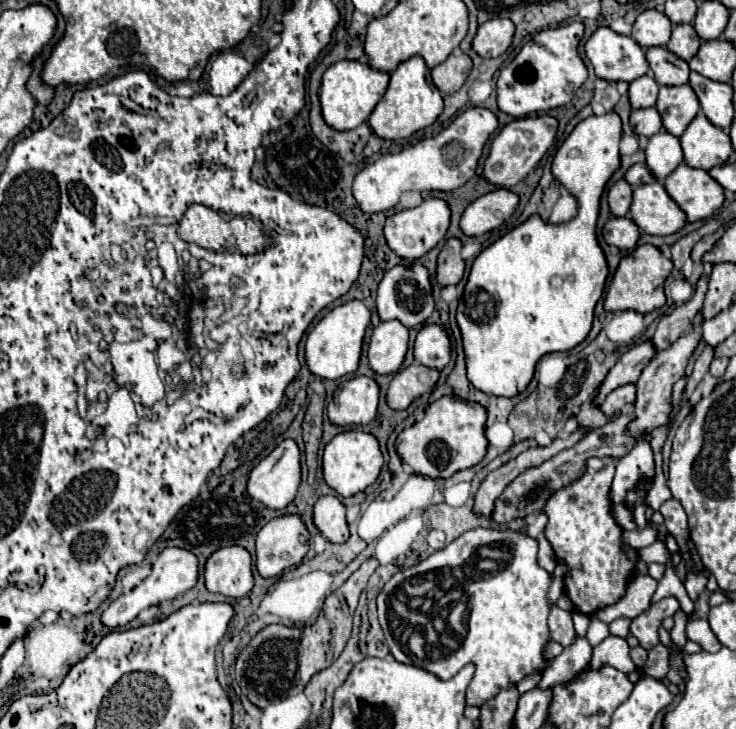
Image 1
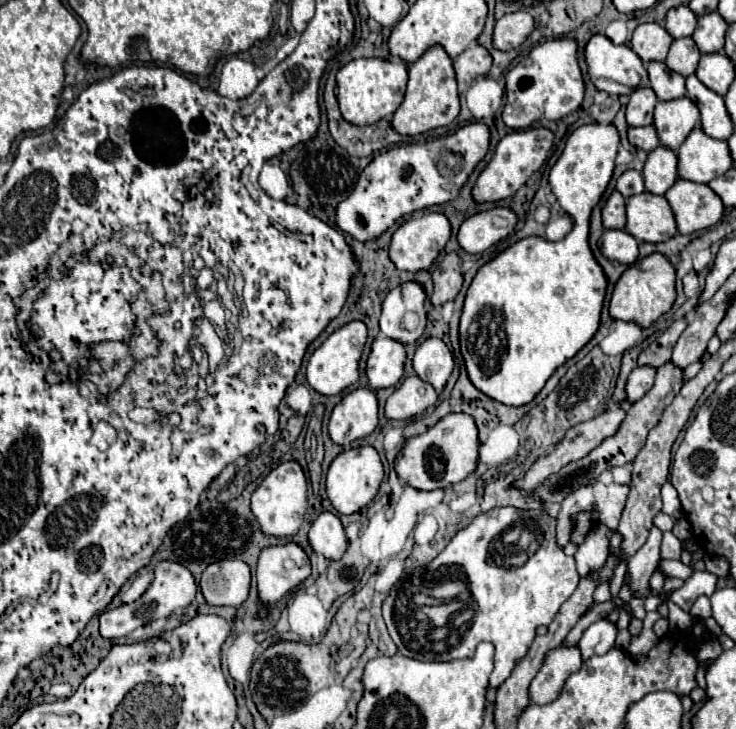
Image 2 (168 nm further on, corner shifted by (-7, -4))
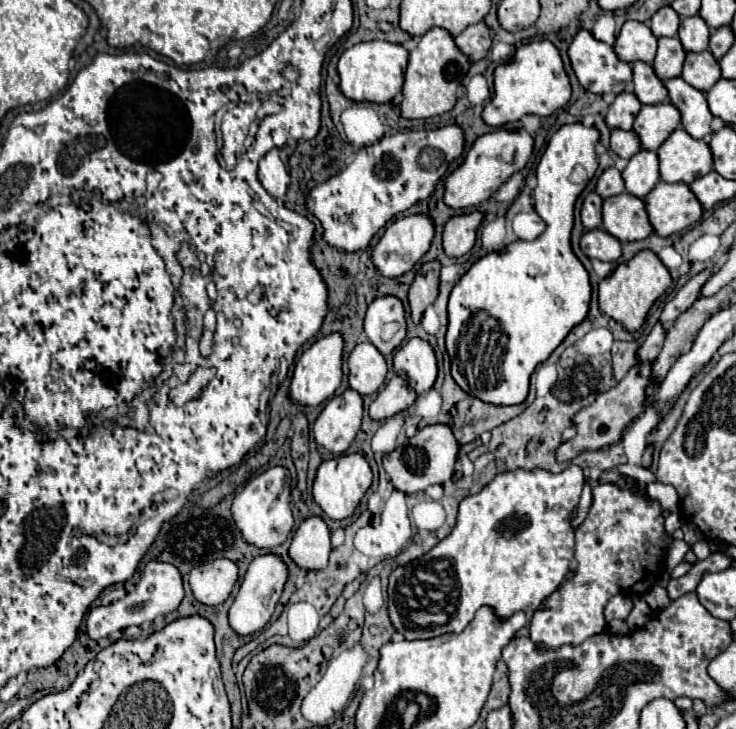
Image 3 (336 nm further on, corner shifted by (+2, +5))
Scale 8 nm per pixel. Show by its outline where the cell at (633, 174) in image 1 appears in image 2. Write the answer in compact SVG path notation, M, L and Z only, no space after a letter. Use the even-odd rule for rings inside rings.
M629 169L625 171L619 181L617 181L617 191L621 191L625 197L631 197L631 195L639 195L645 191L645 185L643 185L643 175L635 169Z

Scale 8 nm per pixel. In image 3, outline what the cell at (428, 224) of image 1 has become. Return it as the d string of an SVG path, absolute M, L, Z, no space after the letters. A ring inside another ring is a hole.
M410 214L406 218L398 218L384 230L382 238L372 250L372 262L376 270L386 278L398 278L414 268L414 264L428 252L434 236L434 222L422 214Z

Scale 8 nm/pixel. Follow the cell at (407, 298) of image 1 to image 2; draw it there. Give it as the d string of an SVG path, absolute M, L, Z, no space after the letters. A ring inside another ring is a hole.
M407 281L391 289L383 301L383 313L381 313L381 333L397 339L401 343L413 343L417 341L427 325L427 309L425 309L425 289L417 281ZM407 311L415 311L419 315L419 323L413 331L403 329L403 317Z

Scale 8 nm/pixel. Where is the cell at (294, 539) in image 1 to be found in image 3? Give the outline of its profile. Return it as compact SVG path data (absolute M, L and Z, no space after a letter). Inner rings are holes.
M266 554L266 556L256 556L252 560L252 564L242 580L242 586L240 586L236 598L230 606L230 612L228 612L228 622L238 636L254 634L256 630L262 630L266 626L266 622L270 620L270 616L280 600L286 578L288 578L288 570L286 570L286 564L282 562L280 556Z

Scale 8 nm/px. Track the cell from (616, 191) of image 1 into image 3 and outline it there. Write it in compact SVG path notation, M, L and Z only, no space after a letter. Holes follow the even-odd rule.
M590 192L584 198L580 218L582 218L582 226L586 230L594 230L594 228L602 226L602 198L596 192Z

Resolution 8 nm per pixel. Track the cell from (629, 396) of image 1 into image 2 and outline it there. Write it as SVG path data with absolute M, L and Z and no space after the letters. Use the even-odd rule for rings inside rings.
M635 367L631 371L631 375L627 379L627 387L625 387L625 391L627 391L627 403L639 401L651 389L651 385L655 381L655 373L657 371L651 369L651 367Z

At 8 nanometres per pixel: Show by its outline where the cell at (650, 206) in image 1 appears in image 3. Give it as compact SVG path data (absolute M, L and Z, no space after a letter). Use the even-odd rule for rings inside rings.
M628 192L606 198L602 204L602 226L620 242L644 240L652 234L644 202Z

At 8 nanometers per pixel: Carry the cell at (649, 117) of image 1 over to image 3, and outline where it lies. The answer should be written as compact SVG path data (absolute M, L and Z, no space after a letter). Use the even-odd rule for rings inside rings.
M616 128L610 134L610 152L616 154L618 158L632 158L634 154L640 152L638 136L634 132L618 132Z

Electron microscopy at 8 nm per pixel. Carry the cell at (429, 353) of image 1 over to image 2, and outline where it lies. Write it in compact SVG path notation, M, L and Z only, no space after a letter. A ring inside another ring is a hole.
M429 337L415 351L413 357L415 373L423 377L423 381L431 383L437 389L437 393L443 391L447 379L453 373L453 367L455 367L453 355L449 347L443 343L443 339Z

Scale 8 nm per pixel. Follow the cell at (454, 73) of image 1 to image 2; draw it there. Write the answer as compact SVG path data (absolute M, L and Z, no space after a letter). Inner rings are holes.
M479 43L467 47L459 57L453 59L453 69L455 69L457 83L469 85L477 77L487 75L491 63L493 63L491 55Z

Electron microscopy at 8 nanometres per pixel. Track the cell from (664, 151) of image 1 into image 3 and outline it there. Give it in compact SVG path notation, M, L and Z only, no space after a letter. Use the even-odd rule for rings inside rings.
M640 150L636 156L632 156L628 166L622 170L622 178L628 194L644 198L660 180L656 152Z

